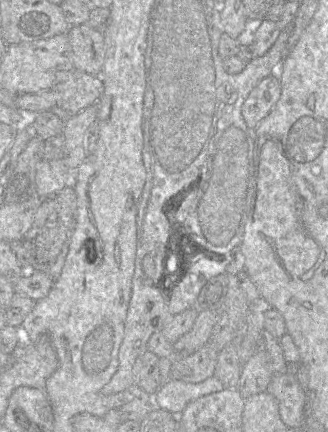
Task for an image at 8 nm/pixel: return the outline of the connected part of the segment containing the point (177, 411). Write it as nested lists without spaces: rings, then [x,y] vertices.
[[[215,376],[200,383],[188,383],[175,379],[168,380],[161,385],[153,396],[154,406],[179,416],[186,406],[205,395],[220,392],[226,387]]]

